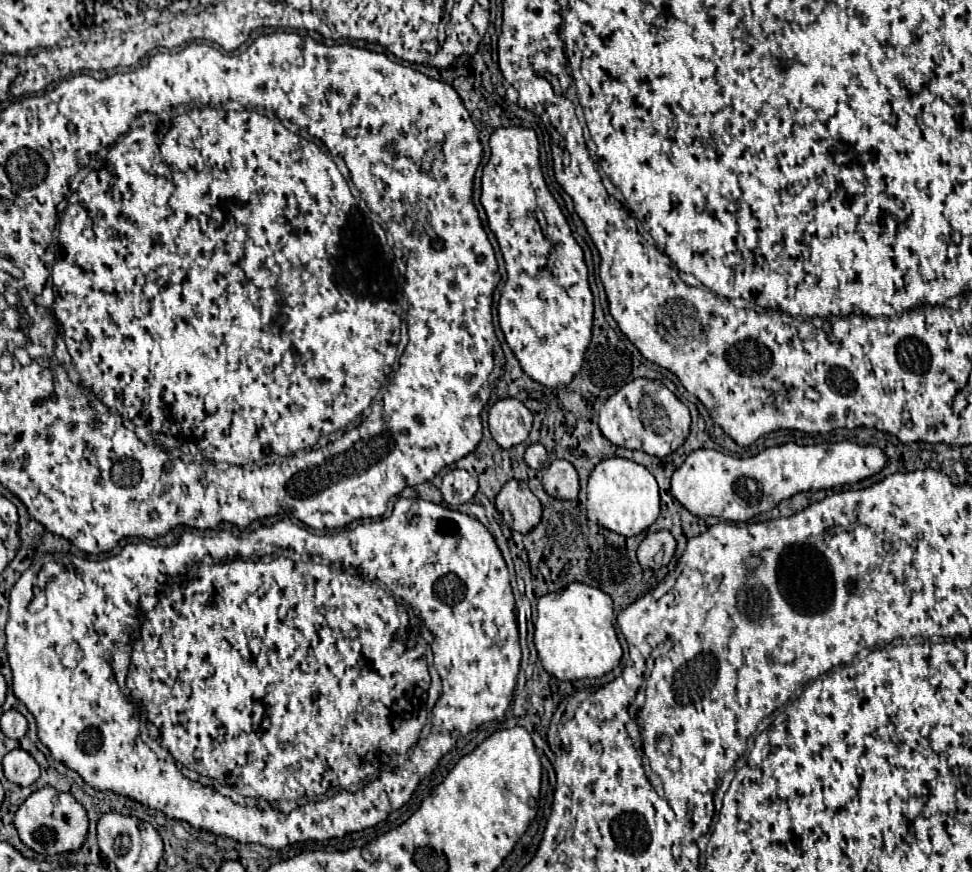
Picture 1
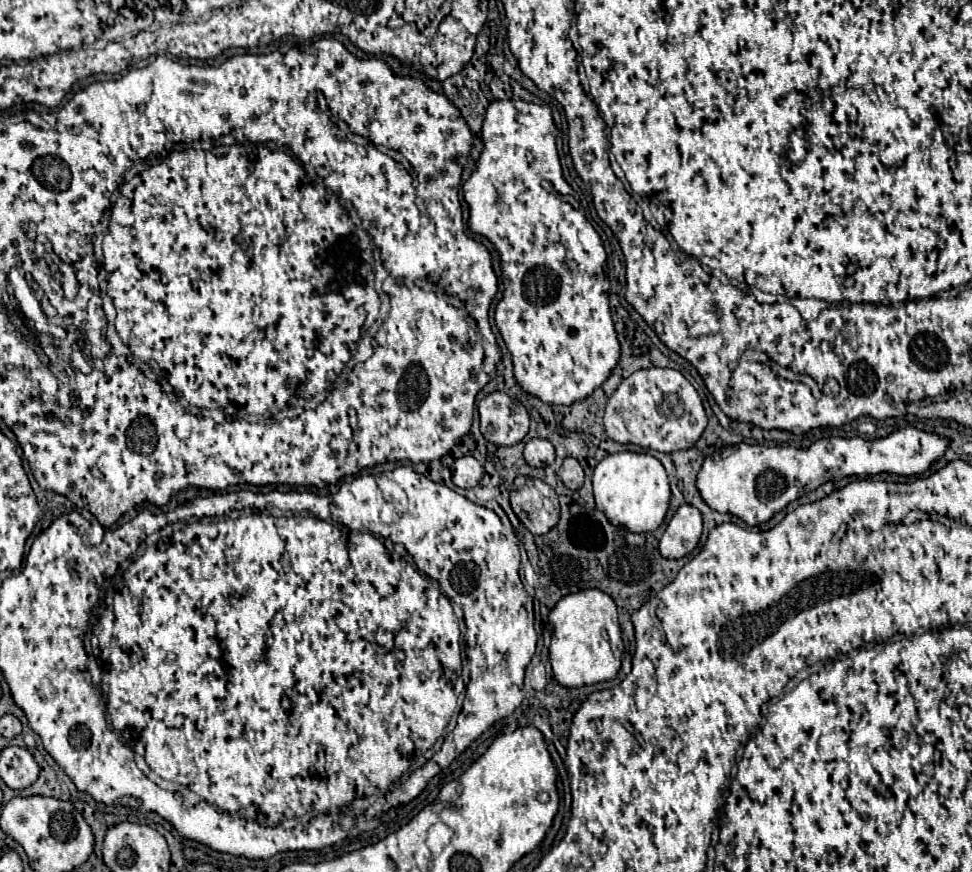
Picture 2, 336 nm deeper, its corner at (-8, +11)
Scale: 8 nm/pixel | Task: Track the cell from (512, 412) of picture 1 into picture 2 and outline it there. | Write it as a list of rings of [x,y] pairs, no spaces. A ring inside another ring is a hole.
[[[493,392],[479,404],[481,434],[497,446],[519,444],[529,432],[529,414],[523,404],[511,400],[505,392]]]

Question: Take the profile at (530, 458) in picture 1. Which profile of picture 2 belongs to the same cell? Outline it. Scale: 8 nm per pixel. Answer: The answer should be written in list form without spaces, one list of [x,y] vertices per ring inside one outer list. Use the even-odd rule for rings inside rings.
[[[533,438],[525,444],[525,462],[533,468],[545,468],[555,462],[555,448],[549,440]]]

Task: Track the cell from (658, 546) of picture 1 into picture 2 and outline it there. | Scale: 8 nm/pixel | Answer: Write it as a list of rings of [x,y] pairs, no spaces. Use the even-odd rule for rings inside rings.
[[[683,504],[671,518],[659,542],[659,552],[665,558],[685,558],[697,548],[701,532],[703,532],[701,512],[691,504]]]

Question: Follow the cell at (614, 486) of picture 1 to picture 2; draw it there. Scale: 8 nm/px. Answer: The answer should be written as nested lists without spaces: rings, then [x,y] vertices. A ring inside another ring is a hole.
[[[619,452],[605,456],[593,472],[595,504],[613,526],[625,526],[631,532],[653,532],[657,530],[669,508],[669,478],[663,464],[651,454]]]

